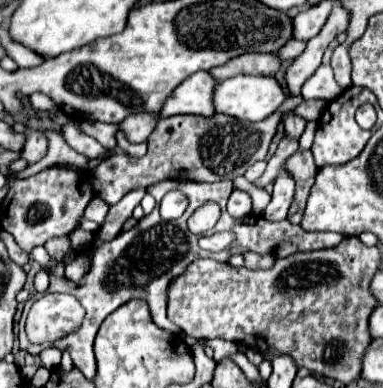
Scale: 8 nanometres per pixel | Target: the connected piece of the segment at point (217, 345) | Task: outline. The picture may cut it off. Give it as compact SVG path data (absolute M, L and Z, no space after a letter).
M210 339L210 341L206 341L206 345L214 349L216 361L222 361L222 359L230 359L232 357L232 361L238 363L242 357L246 357L244 353L238 351L238 345L230 343L230 341L224 341L224 339Z

